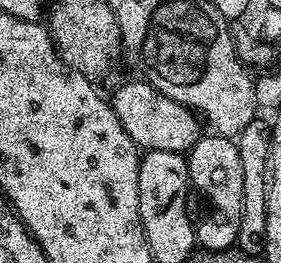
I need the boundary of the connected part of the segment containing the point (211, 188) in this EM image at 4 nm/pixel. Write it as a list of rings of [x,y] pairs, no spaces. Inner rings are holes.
[[[205,134],[195,142],[193,148],[189,149],[187,159],[189,162],[190,185],[195,189],[196,195],[198,192],[209,203],[209,224],[213,228],[218,228],[216,247],[230,247],[237,239],[241,211],[243,210],[243,162],[239,162],[237,145],[230,137]]]

